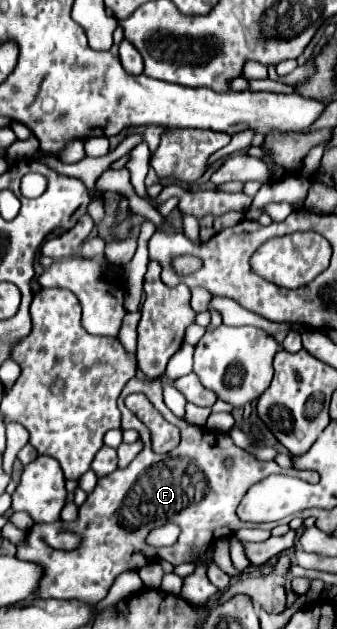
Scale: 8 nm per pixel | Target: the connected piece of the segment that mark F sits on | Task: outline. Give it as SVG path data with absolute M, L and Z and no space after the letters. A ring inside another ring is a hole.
M132 378L120 398L118 408L122 412L124 428L136 428L140 432L140 440L144 442L144 450L130 462L128 468L114 470L112 474L98 478L98 484L88 500L80 506L80 514L76 522L58 522L58 528L66 532L74 532L82 536L82 542L74 550L56 550L50 548L42 536L40 526L32 526L28 542L16 550L16 558L24 562L34 562L44 570L44 578L40 578L40 590L36 590L36 598L56 598L56 600L70 600L76 598L80 602L96 604L100 602L114 578L126 570L140 570L142 566L150 564L156 556L162 556L172 566L182 562L190 562L192 554L198 556L210 542L216 540L216 532L222 530L222 538L234 534L240 528L261 528L271 531L276 526L289 522L294 518L287 516L285 520L255 524L240 522L236 518L236 506L240 498L244 498L244 490L252 486L252 482L260 482L268 474L292 474L292 470L280 468L276 462L260 462L246 454L242 448L234 446L234 442L222 432L208 432L206 428L198 428L188 424L186 420L176 418L170 408L162 400L162 380L140 380ZM132 392L142 392L148 400L162 412L167 421L172 421L182 432L182 442L174 452L156 454L150 448L149 429L136 418L126 406L124 398ZM224 460L234 460L232 468L224 466ZM166 522L174 522L180 526L180 538L176 544L168 548L152 548L144 542L146 534L162 526Z

